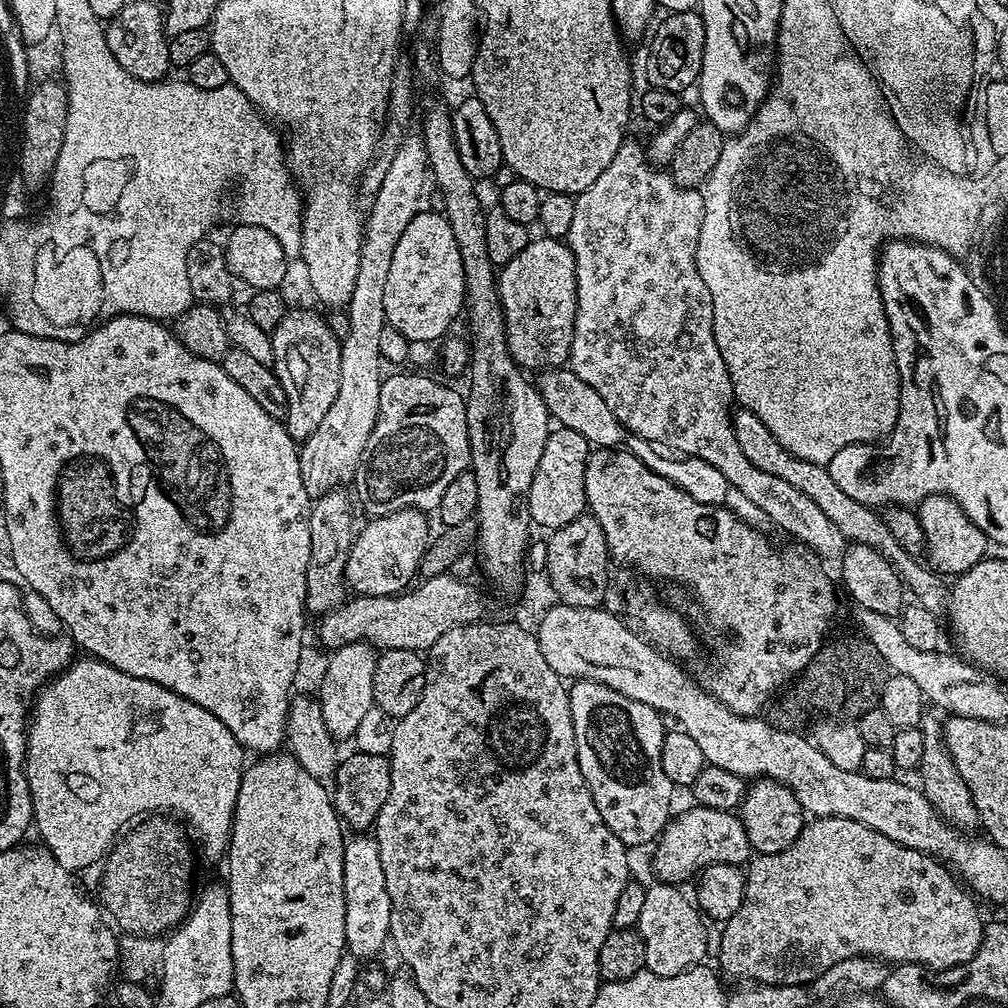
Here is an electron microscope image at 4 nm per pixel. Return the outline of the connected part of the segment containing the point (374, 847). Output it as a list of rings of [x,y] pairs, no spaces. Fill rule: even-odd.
[[[356,834],[344,846],[342,878],[346,898],[346,948],[351,955],[367,962],[376,956],[389,943],[390,937],[390,893],[386,891],[386,873],[382,871],[382,854],[378,854],[378,842],[368,834]]]

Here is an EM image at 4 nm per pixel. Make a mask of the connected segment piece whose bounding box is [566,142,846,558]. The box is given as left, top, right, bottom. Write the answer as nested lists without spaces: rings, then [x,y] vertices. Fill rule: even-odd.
[[[625,142],[614,154],[614,162],[602,170],[598,182],[590,186],[587,192],[579,193],[575,197],[574,218],[570,225],[570,230],[566,237],[568,249],[574,254],[574,266],[576,267],[576,317],[572,327],[572,345],[568,355],[568,364],[586,386],[594,386],[598,394],[602,394],[602,402],[610,406],[610,411],[614,413],[614,418],[622,422],[622,426],[635,436],[641,436],[650,441],[651,444],[660,444],[664,448],[673,448],[676,452],[690,454],[696,458],[703,458],[710,462],[710,466],[718,466],[722,474],[726,477],[726,482],[730,482],[734,488],[742,490],[746,498],[751,498],[762,510],[766,510],[769,521],[773,525],[777,524],[784,532],[789,532],[796,540],[801,540],[805,549],[811,550],[817,557],[836,556],[843,557],[846,541],[843,534],[822,514],[822,510],[815,502],[810,502],[802,490],[796,490],[790,486],[790,482],[784,482],[782,478],[774,478],[774,474],[766,474],[742,454],[738,448],[738,438],[734,438],[734,426],[732,425],[732,414],[734,411],[734,397],[732,394],[732,379],[730,370],[726,370],[726,362],[722,354],[718,354],[718,342],[714,342],[714,310],[712,309],[712,299],[710,290],[706,290],[706,282],[702,282],[702,274],[698,274],[696,265],[696,247],[698,246],[698,234],[702,226],[702,214],[704,213],[704,197],[696,188],[683,188],[675,184],[672,175],[661,170],[655,164],[649,164],[645,149],[640,148],[632,142]]]

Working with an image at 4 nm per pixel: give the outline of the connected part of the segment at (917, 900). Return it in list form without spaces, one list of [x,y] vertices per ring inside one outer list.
[[[817,816],[809,819],[804,829],[786,846],[786,850],[778,850],[778,854],[757,855],[747,865],[746,894],[742,906],[738,906],[738,914],[734,914],[729,920],[723,921],[720,932],[720,964],[718,968],[725,977],[741,976],[741,981],[755,982],[756,984],[795,984],[808,986],[821,979],[825,972],[829,972],[834,965],[851,956],[879,956],[889,965],[897,964],[922,964],[925,968],[939,970],[941,968],[953,968],[959,964],[970,962],[978,950],[978,946],[984,937],[985,917],[980,917],[976,909],[973,893],[937,857],[919,852],[913,848],[902,846],[886,834],[878,834],[870,826],[862,822],[854,822],[854,818],[842,818],[841,816]]]

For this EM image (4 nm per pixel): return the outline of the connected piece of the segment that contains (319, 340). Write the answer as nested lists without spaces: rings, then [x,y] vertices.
[[[292,307],[285,311],[282,322],[278,322],[278,326],[270,335],[274,346],[274,362],[270,367],[278,382],[282,382],[282,390],[286,390],[286,414],[282,423],[293,440],[302,442],[318,428],[322,418],[326,418],[334,397],[338,395],[338,382],[342,374],[341,339],[334,336],[323,315],[319,316],[308,308]]]

